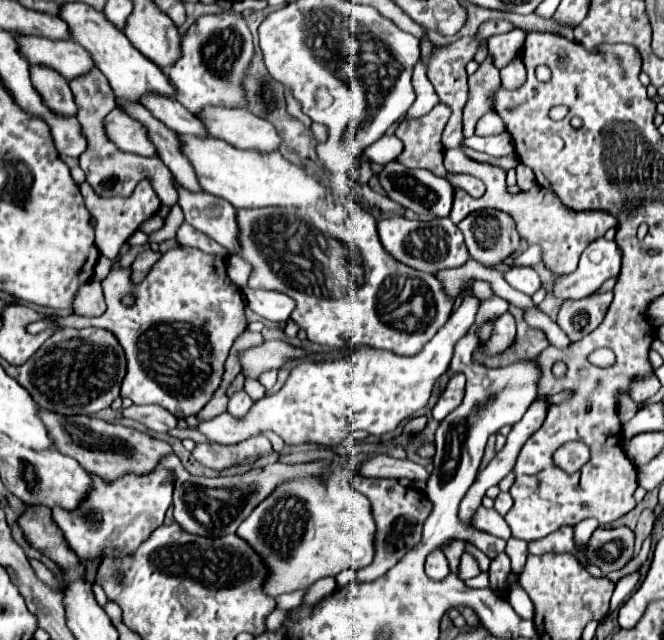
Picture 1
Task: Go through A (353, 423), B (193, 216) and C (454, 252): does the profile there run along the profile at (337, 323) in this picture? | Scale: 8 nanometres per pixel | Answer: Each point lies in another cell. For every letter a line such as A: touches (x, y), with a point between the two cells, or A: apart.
A: touches (401, 354)
B: touches (240, 231)
C: touches (397, 259)

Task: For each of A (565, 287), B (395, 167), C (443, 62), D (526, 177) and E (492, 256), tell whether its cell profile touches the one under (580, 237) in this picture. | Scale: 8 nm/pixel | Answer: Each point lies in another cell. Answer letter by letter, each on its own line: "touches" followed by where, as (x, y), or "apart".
A: touches (580, 256)
B: touches (453, 202)
C: touches (454, 148)
D: touches (529, 189)
E: touches (497, 209)

